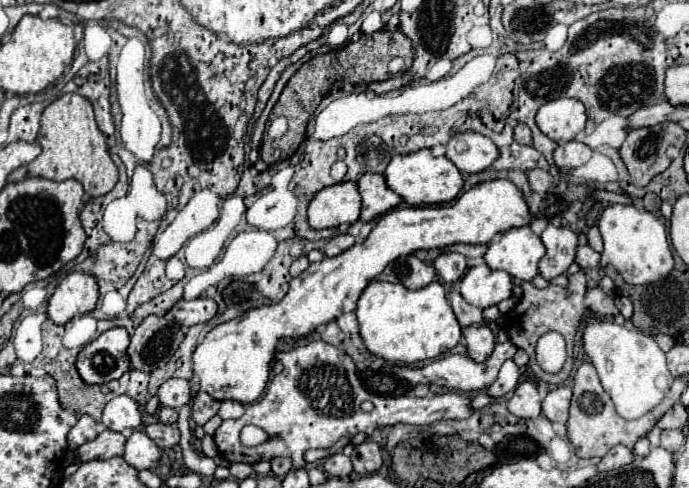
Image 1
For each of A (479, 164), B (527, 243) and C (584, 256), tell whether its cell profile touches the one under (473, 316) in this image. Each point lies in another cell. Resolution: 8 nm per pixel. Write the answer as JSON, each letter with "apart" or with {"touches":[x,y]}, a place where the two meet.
{"A":"apart","B":"apart","C":"apart"}

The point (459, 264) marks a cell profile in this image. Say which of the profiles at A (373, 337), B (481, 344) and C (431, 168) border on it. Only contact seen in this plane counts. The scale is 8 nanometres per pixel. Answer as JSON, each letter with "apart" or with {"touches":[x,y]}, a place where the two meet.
{"A":{"touches":[441,282]},"B":"apart","C":"apart"}

